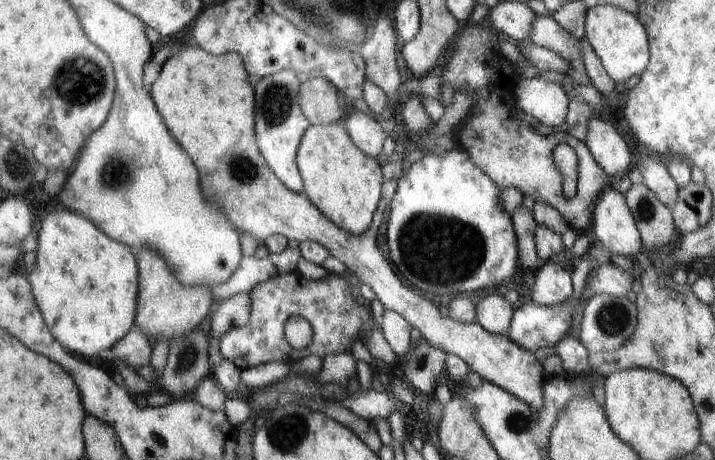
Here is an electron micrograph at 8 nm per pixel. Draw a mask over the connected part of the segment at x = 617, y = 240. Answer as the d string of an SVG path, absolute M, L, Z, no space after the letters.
M613 188L603 191L593 207L593 222L594 236L602 242L605 252L610 256L611 254L628 256L636 263L636 255L643 252L643 244L634 217L626 204L625 196L618 194L618 191Z

